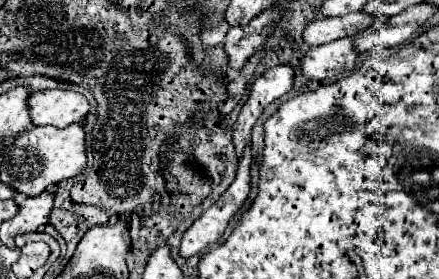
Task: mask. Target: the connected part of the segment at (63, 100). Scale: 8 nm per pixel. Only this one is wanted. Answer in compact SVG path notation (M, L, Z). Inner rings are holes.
M54 89L36 91L30 95L30 117L34 125L52 125L64 129L72 123L82 123L90 109L82 93Z

